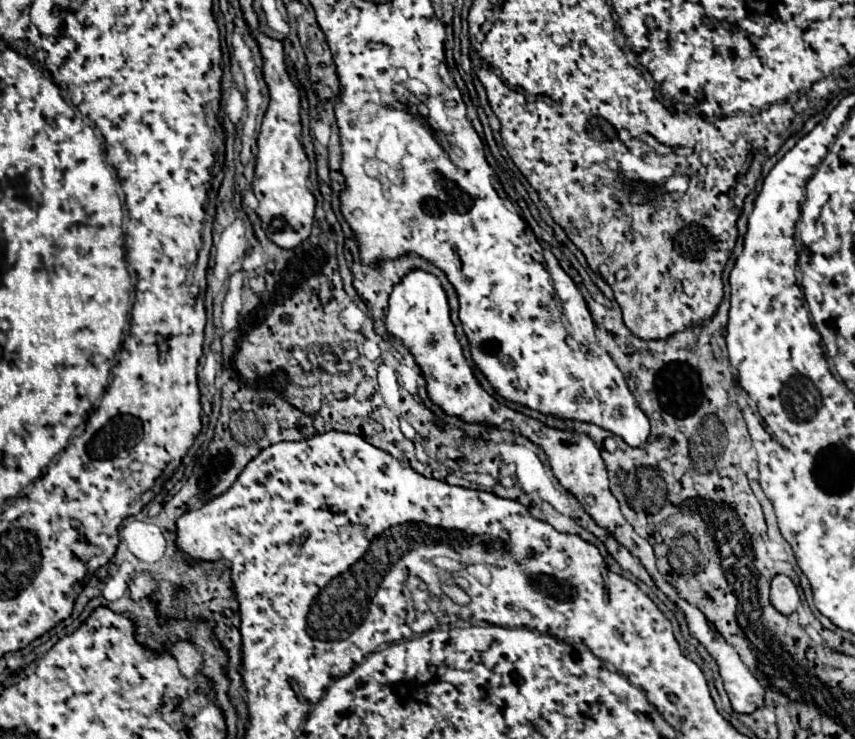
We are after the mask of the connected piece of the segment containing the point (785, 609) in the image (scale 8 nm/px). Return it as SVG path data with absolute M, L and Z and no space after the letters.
M776 575L772 579L772 587L770 587L770 599L772 605L782 613L782 615L790 615L796 611L800 597L798 597L798 589L794 585L794 581L788 575Z

